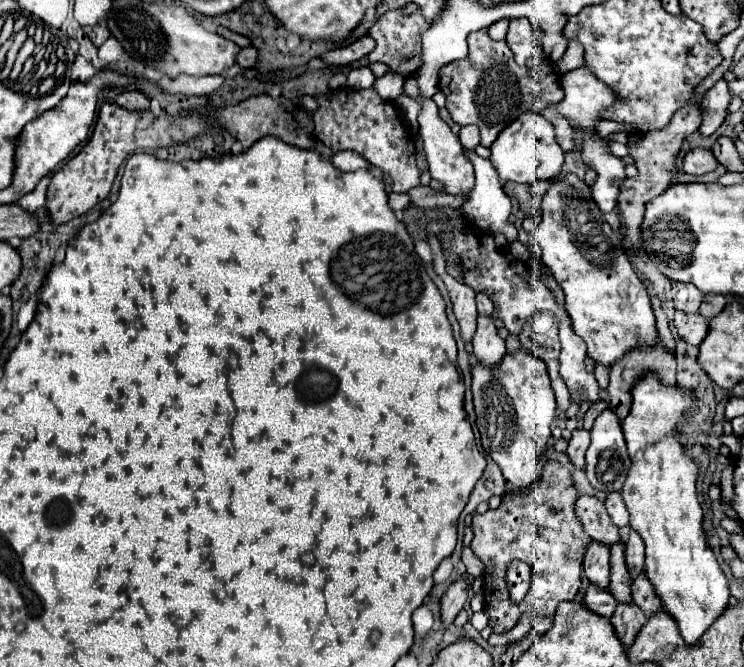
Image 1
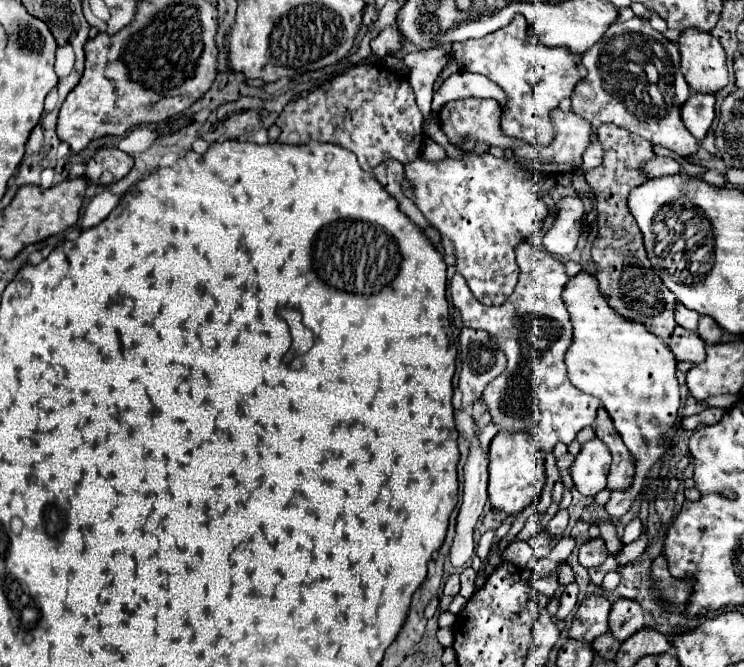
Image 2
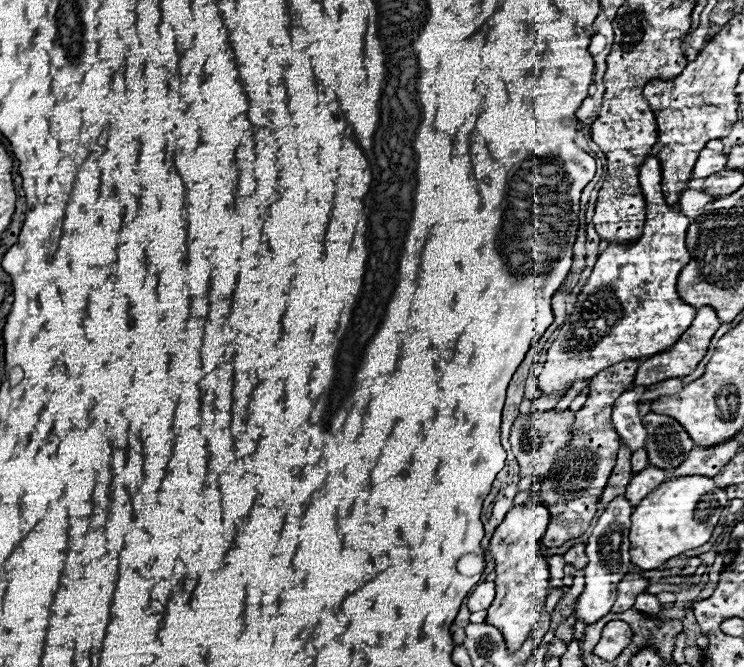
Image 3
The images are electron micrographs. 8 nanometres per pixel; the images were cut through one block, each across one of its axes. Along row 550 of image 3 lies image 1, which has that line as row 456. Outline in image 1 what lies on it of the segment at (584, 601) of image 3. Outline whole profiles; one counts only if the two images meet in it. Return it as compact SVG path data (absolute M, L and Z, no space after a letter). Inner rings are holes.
M606 408L596 418L590 434L592 434L592 442L590 442L590 448L586 452L586 476L588 476L588 482L596 490L602 490L602 492L620 490L626 476L628 476L628 470L630 470L630 456L626 452L626 442L622 438L622 428L620 428L618 416L612 410Z

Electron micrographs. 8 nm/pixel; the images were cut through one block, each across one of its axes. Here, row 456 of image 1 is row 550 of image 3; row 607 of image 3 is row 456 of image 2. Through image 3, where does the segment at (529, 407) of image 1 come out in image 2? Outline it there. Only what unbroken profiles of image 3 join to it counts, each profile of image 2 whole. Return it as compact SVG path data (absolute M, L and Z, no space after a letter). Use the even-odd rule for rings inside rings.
M500 432L492 438L490 444L490 482L488 496L494 508L504 510L506 514L516 514L526 506L534 504L546 484L544 472L544 452L536 446L536 440L530 432Z

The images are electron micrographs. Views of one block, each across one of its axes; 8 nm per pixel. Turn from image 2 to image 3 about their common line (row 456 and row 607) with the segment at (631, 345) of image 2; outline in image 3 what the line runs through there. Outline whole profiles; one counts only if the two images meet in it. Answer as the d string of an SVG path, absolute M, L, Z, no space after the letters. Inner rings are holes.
M640 594L636 598L636 604L634 604L636 610L644 612L644 614L652 614L652 616L658 616L660 614L660 608L662 604L658 602L658 598L654 594Z

